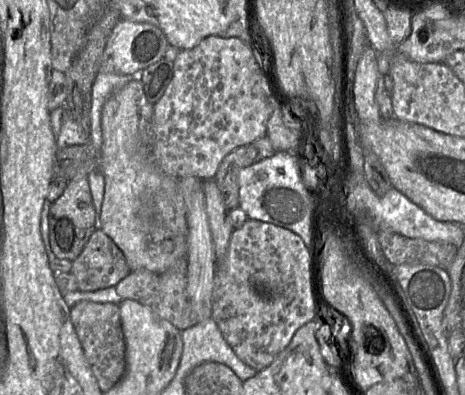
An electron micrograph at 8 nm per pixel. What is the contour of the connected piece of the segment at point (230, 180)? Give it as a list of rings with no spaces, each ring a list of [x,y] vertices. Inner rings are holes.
[[[261,137],[230,152],[221,161],[213,178],[225,205],[230,209],[239,206],[238,174],[241,169],[255,164],[276,153],[269,138]]]

